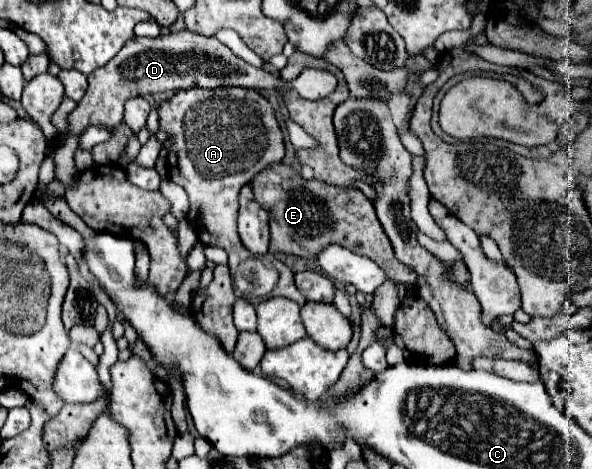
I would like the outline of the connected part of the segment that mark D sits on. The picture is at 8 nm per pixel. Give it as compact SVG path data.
M188 30L182 32L170 32L162 34L158 38L132 38L122 46L122 50L102 68L94 70L88 76L88 90L84 98L78 102L76 110L68 116L70 120L70 136L62 148L54 152L56 162L56 178L64 182L64 186L72 186L74 178L78 176L78 170L74 166L74 150L78 148L78 134L84 132L90 124L102 124L102 126L118 126L122 122L124 114L124 102L134 96L146 96L156 92L172 92L182 88L222 88L222 86L242 86L242 88L294 88L302 98L306 100L318 100L326 98L334 92L336 76L330 70L318 70L318 68L306 68L302 74L286 84L280 78L254 68L232 54L230 48L226 48L222 42L218 42L214 36L206 38Z

